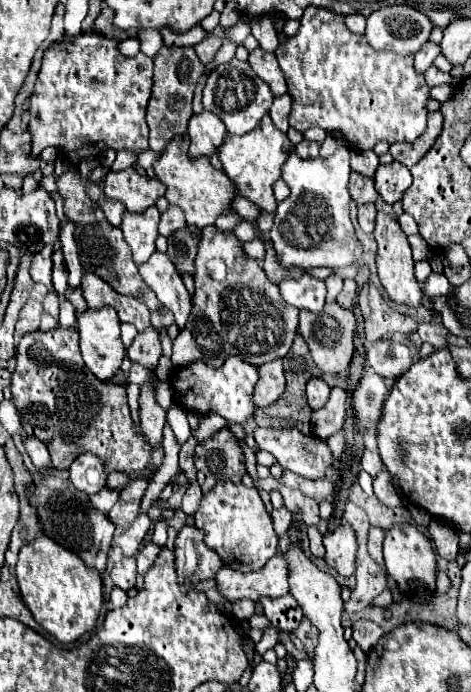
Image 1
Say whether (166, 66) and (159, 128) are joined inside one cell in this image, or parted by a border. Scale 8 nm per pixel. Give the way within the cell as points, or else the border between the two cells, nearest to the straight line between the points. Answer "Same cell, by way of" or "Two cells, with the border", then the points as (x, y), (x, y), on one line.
Same cell, by way of (163, 97)

